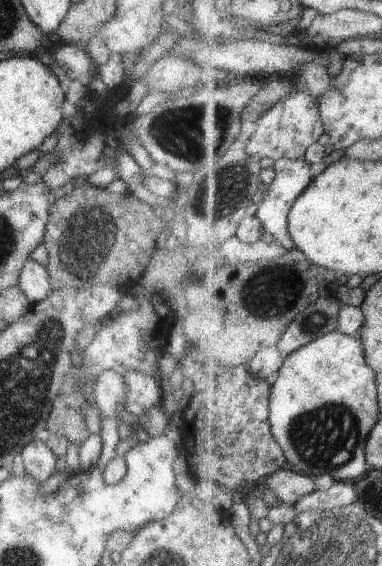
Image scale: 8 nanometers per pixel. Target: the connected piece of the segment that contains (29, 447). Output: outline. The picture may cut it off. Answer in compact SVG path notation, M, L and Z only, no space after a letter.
M42 437L30 441L18 453L17 461L22 463L24 471L37 482L42 483L51 475L56 458L46 447Z

